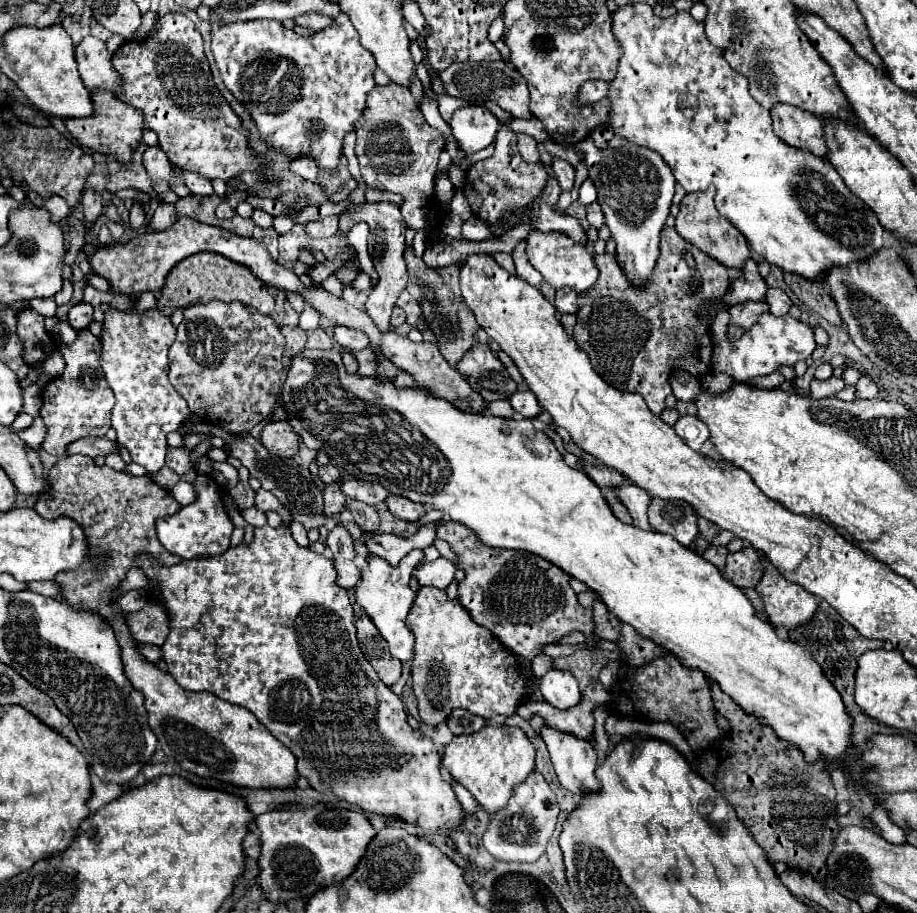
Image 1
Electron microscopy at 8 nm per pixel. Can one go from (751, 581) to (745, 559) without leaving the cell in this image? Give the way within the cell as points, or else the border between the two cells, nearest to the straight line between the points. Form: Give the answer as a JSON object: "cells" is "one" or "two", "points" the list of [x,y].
{"cells":"one","points":[[747,570]]}

